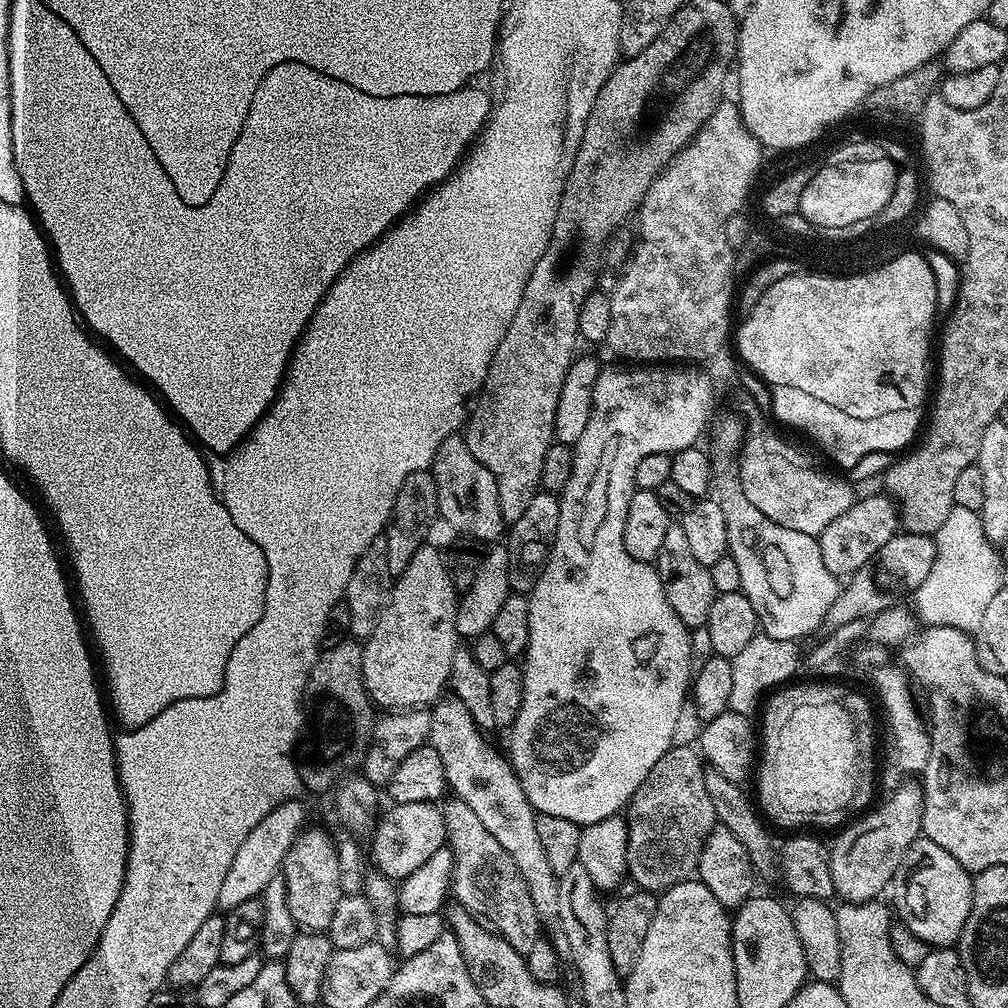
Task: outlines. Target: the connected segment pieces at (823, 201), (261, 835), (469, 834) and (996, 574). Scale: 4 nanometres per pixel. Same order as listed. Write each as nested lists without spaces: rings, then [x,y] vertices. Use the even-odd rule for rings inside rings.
[[[883,161],[872,164],[847,164],[822,172],[803,197],[804,213],[820,224],[848,224],[868,213],[883,210],[884,201],[892,193],[892,165]]]
[[[299,799],[288,800],[275,807],[246,836],[245,841],[239,846],[238,852],[234,856],[234,861],[230,864],[230,870],[227,871],[226,879],[222,882],[219,891],[218,906],[223,911],[227,912],[241,902],[257,899],[270,882],[270,878],[281,869],[290,846],[293,845],[306,826],[306,821],[304,821],[306,812],[300,803]]]
[[[455,798],[449,799],[448,805],[443,805],[443,833],[446,846],[452,851],[452,887],[451,895],[456,896],[455,903],[464,908],[470,915],[491,928],[514,948],[516,952],[527,954],[530,946],[541,935],[540,923],[528,883],[522,878],[518,866],[510,858],[504,842],[497,842],[482,826],[466,806],[466,802]]]
[[[954,506],[946,514],[946,522],[934,533],[936,557],[926,582],[914,593],[914,615],[924,626],[950,626],[969,634],[975,634],[982,626],[986,605],[998,594],[1002,583],[1000,560],[994,546],[982,530],[979,512],[966,510],[966,506]]]

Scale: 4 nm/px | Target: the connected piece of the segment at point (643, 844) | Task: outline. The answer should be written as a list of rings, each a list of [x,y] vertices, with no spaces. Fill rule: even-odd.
[[[671,747],[658,762],[654,762],[654,770],[638,786],[626,808],[628,827],[628,845],[625,850],[627,875],[636,883],[637,889],[653,894],[663,893],[689,879],[699,869],[700,852],[704,843],[718,821],[714,814],[714,802],[710,802],[710,794],[706,794],[704,781],[705,765],[695,747]]]

